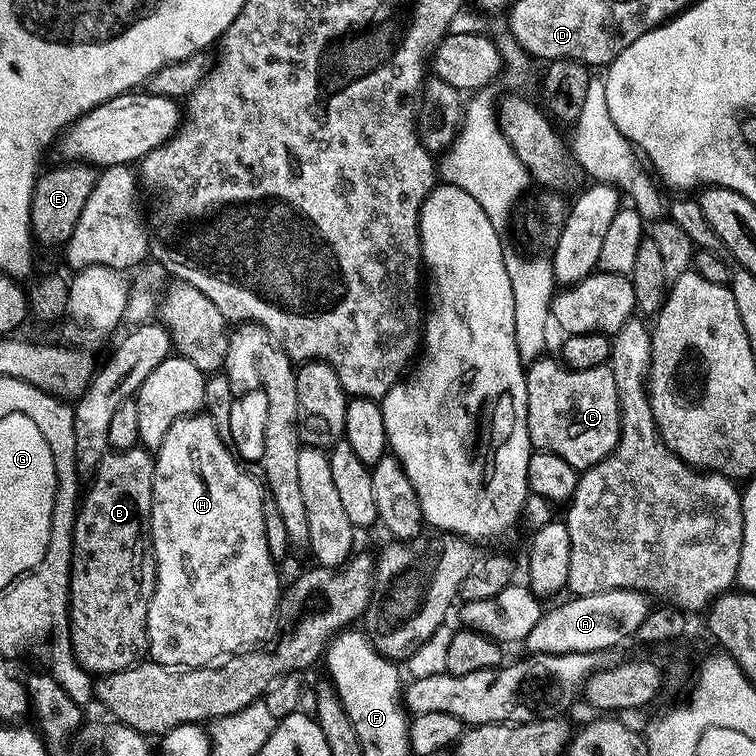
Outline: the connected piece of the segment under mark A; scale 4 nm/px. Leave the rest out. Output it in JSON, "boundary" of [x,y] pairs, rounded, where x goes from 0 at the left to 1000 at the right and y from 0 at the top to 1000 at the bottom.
{"boundary":[[[813,778],[812,780],[796,780],[791,786],[780,786],[779,788],[757,788],[751,791],[751,795],[747,799],[741,799],[737,804],[730,804],[718,811],[714,816],[714,821],[712,823],[712,828],[706,828],[706,833],[701,833],[701,839],[694,847],[690,848],[692,856],[700,864],[708,865],[712,862],[731,862],[733,865],[749,865],[750,862],[799,862],[800,860],[806,860],[804,857],[810,857],[813,852],[820,852],[825,845],[832,841],[832,844],[840,843],[841,835],[844,833],[844,828],[849,828],[849,817],[854,817],[854,812],[857,811],[857,806],[860,803],[860,794],[853,784],[840,783],[833,778]]]}

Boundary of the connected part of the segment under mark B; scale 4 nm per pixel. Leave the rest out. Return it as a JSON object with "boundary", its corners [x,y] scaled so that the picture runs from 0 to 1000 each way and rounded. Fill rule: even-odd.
{"boundary":[[[189,590],[142,598],[95,690],[90,843],[98,870],[118,892],[160,889],[196,861],[193,812],[206,774],[196,696],[201,684],[202,612],[202,599]]]}

